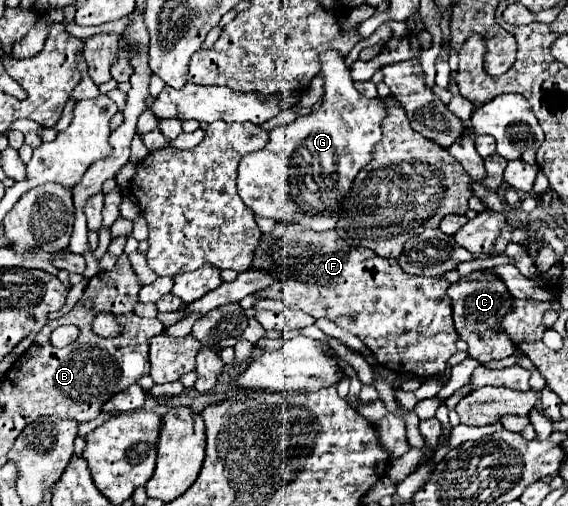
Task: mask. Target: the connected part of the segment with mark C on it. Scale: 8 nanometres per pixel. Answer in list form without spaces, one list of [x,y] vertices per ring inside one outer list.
[[[485,271],[469,273],[449,287],[449,297],[453,299],[455,329],[459,337],[467,341],[469,357],[477,359],[479,363],[487,363],[505,359],[517,351],[517,347],[513,347],[513,341],[505,335],[505,331],[501,331],[501,319],[505,317],[505,311],[513,307],[513,297],[501,279],[487,275]]]

